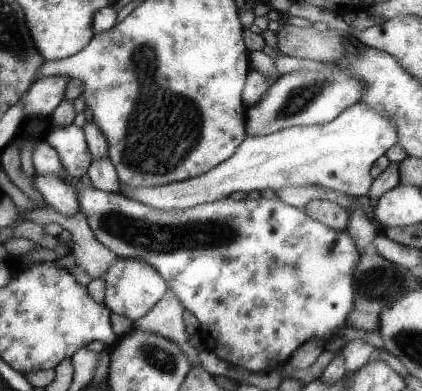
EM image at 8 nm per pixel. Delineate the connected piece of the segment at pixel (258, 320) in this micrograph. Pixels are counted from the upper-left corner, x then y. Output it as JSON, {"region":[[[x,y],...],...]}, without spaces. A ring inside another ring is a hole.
{"region":[[[41,138],[35,143],[32,152],[33,164],[36,174],[47,176],[58,176],[70,182],[72,187],[75,187],[78,194],[79,209],[86,216],[89,226],[92,228],[94,235],[100,243],[103,243],[110,251],[113,251],[119,258],[128,258],[140,260],[151,265],[162,277],[167,281],[169,290],[174,292],[178,301],[188,309],[201,325],[203,334],[203,342],[207,345],[206,349],[209,352],[215,353],[220,359],[243,365],[246,369],[252,372],[270,371],[280,369],[292,359],[292,353],[300,347],[308,339],[313,337],[322,338],[324,342],[328,341],[335,331],[348,322],[348,317],[356,307],[356,297],[354,297],[354,273],[357,269],[358,262],[361,260],[361,251],[356,245],[356,239],[352,237],[346,230],[334,230],[326,224],[319,222],[317,219],[310,218],[303,208],[295,208],[294,206],[286,205],[272,195],[264,194],[258,201],[252,199],[233,200],[225,197],[213,202],[195,205],[193,208],[185,210],[161,210],[152,207],[151,205],[143,204],[142,202],[131,200],[120,194],[105,192],[94,187],[86,187],[80,182],[80,178],[75,178],[62,165],[57,149],[49,144],[44,138]]]}

